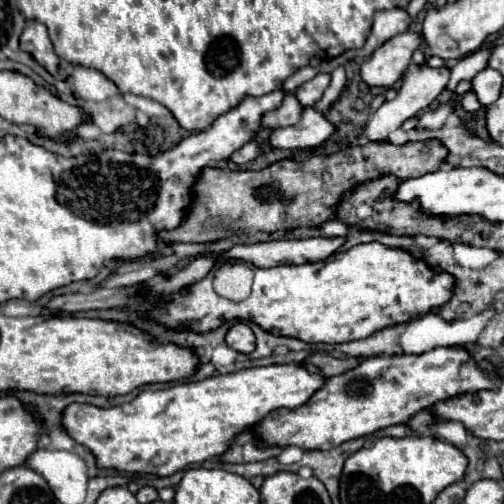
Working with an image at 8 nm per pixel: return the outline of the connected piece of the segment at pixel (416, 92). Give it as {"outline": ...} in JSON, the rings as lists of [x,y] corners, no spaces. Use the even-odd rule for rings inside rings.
{"outline":[[[412,65],[410,71],[404,75],[404,85],[398,91],[396,99],[394,101],[386,101],[374,115],[370,115],[370,119],[366,123],[366,129],[364,129],[364,135],[370,141],[386,141],[390,131],[398,129],[406,119],[414,117],[420,109],[426,109],[446,89],[448,79],[450,79],[450,69],[448,67],[430,69],[428,65]]]}

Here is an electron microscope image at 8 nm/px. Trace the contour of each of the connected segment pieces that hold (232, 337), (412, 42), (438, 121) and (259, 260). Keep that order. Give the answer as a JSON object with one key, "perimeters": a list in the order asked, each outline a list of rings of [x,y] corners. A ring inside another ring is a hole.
{"perimeters":[[[[236,323],[226,335],[226,345],[238,353],[252,353],[256,349],[256,339],[248,325]]],[[[404,31],[384,45],[380,45],[368,61],[362,63],[360,75],[364,83],[372,87],[390,87],[402,79],[404,71],[412,63],[412,53],[422,45],[422,35],[416,31]]],[[[452,103],[440,105],[436,111],[426,111],[426,113],[420,115],[416,129],[440,129],[446,123],[448,115],[452,115],[452,113],[454,113],[454,105]]],[[[344,237],[326,239],[284,239],[284,241],[266,241],[254,245],[236,245],[222,259],[250,261],[256,267],[276,267],[276,265],[304,265],[318,263],[330,257],[344,243]]]]}

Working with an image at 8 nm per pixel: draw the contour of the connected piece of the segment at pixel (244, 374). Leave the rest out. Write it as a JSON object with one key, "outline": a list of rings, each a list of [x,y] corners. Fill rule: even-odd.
{"outline":[[[314,365],[252,367],[194,383],[180,383],[170,389],[142,391],[132,401],[132,413],[124,413],[120,405],[102,408],[72,403],[62,411],[62,427],[74,441],[94,453],[98,469],[168,477],[190,463],[222,455],[238,433],[254,427],[270,411],[304,405],[322,385],[324,377]]]}

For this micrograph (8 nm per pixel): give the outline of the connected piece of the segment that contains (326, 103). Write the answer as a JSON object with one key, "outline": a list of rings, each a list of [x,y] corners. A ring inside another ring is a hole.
{"outline":[[[343,66],[337,67],[331,73],[331,82],[328,88],[325,90],[322,98],[313,105],[313,108],[319,112],[323,112],[328,109],[341,95],[343,91],[347,77]]]}

